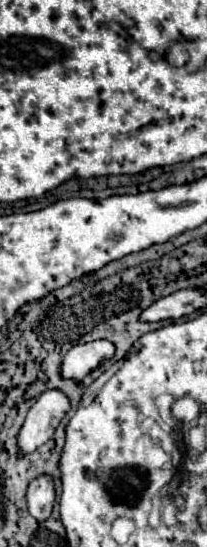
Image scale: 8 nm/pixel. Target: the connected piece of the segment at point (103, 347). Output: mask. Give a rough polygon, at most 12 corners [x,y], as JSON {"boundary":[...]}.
{"boundary":[[107,339],[75,345],[63,359],[65,379],[83,379],[115,355]]}

